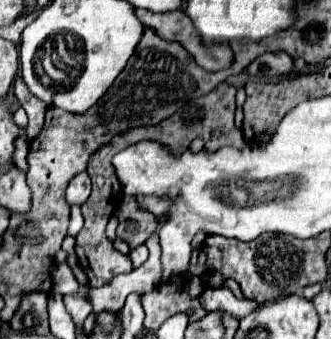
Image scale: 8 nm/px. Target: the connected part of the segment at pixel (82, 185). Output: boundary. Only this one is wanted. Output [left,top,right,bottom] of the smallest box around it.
[66,171,92,207]

